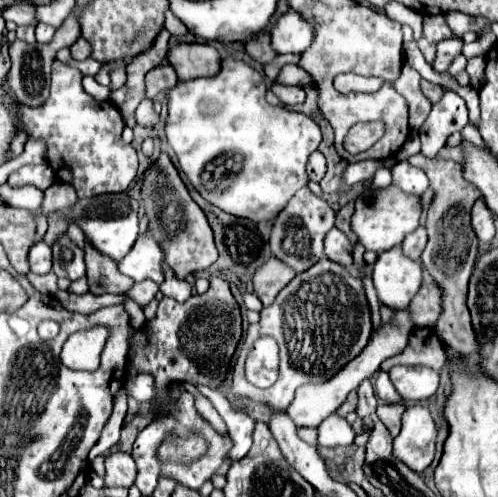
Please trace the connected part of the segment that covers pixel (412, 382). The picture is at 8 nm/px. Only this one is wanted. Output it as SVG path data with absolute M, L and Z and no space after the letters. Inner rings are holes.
M396 365L388 371L392 385L404 401L424 401L438 389L438 373L428 367Z

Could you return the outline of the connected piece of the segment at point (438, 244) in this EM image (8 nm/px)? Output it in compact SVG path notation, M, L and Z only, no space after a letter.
M420 153L410 157L408 161L428 175L430 187L434 189L434 199L428 203L428 215L424 225L428 231L428 243L422 253L424 269L444 291L444 311L434 331L450 349L476 357L480 355L480 343L470 323L470 311L466 307L466 291L474 259L478 253L478 237L470 225L470 211L474 201L480 197L480 191L464 179L464 169L456 161L424 159Z

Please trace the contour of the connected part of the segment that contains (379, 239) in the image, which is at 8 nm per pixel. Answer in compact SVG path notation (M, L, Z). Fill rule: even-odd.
M392 185L386 189L368 187L356 199L356 211L350 219L350 227L358 235L358 241L366 247L366 251L382 253L400 245L404 235L412 233L420 225L420 209L420 199L416 195L404 195Z

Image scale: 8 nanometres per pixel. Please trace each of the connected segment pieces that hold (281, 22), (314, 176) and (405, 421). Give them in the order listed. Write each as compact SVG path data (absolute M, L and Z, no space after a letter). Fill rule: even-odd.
M288 11L274 23L270 37L276 53L304 53L310 47L314 33L312 27L296 15L296 11Z
M314 151L310 157L308 157L308 165L306 165L306 171L308 171L308 177L310 181L320 181L326 173L326 159L320 151Z
M410 405L402 415L402 431L394 439L394 455L412 471L422 473L434 459L436 425L424 405Z

